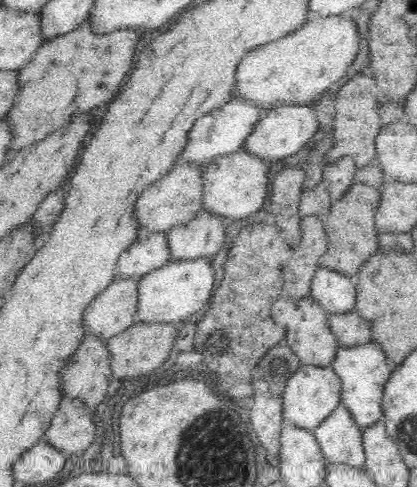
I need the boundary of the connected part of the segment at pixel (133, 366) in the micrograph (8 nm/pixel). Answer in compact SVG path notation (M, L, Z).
M136 321L118 335L106 339L111 377L125 380L159 369L167 360L169 348L175 346L171 344L175 340L175 332L177 332L175 328L174 324L143 324Z

